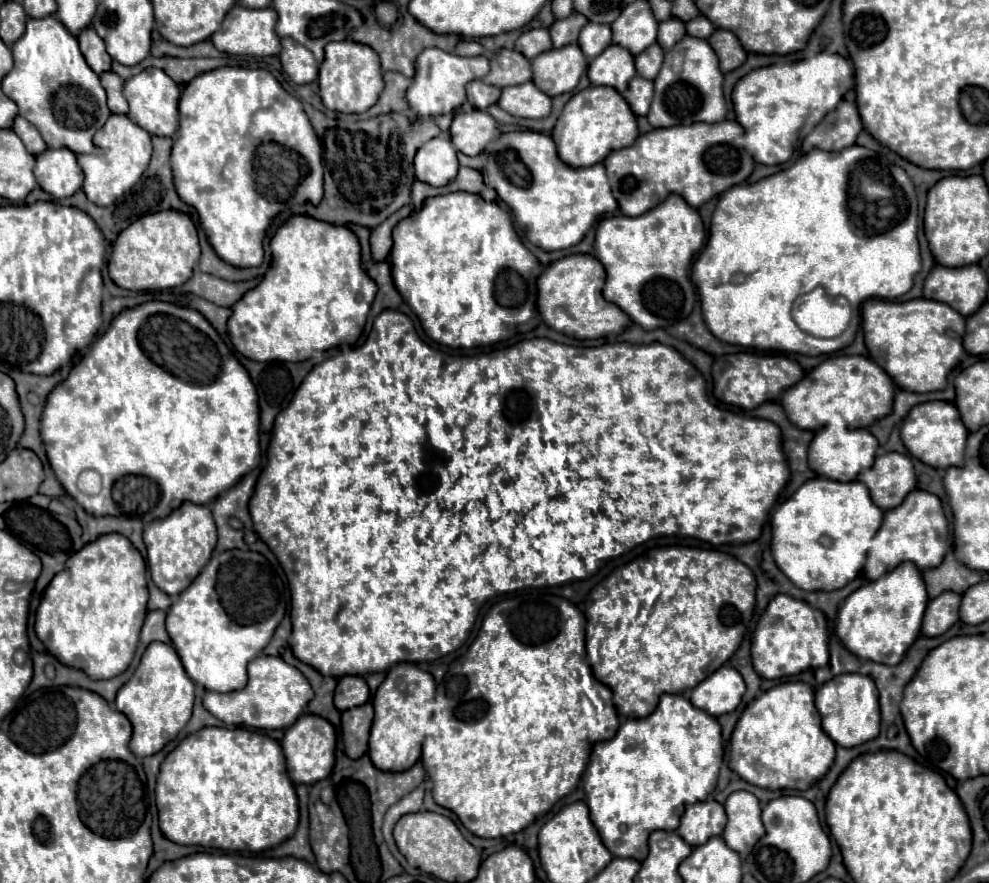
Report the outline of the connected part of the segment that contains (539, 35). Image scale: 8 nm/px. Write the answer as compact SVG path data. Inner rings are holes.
M548 29L524 31L516 41L516 51L520 51L528 59L532 59L544 51L550 51L550 49L552 49L552 41L550 41Z

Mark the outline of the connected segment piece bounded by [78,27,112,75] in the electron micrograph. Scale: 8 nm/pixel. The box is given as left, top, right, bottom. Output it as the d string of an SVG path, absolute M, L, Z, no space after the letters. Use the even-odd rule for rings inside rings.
M86 27L86 29L80 31L78 43L80 43L80 51L82 51L82 55L86 57L88 65L90 65L98 75L110 69L112 59L110 59L110 55L106 53L104 41L96 35L96 31L92 31L92 27Z

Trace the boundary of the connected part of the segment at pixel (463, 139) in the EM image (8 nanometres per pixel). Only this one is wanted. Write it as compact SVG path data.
M470 109L458 111L450 125L450 137L458 151L464 155L478 155L496 137L498 123L488 111Z

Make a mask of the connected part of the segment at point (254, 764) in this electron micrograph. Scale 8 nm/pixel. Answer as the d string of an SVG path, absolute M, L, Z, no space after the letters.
M204 727L166 755L156 783L156 807L162 833L178 845L202 845L224 851L258 853L292 837L298 825L298 797L286 773L278 741L244 727Z

